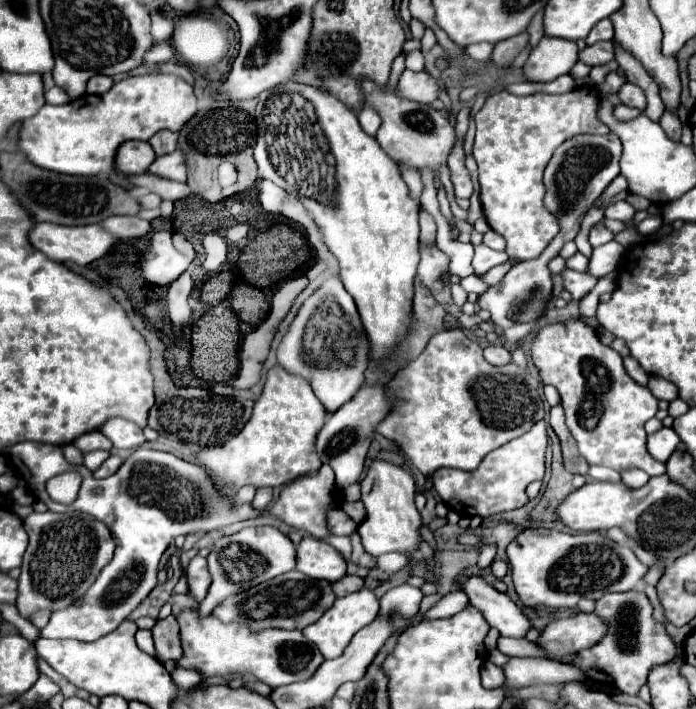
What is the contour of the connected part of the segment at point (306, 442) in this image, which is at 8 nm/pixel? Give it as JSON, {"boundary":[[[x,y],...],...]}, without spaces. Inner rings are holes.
{"boundary":[[[277,364],[267,372],[263,392],[243,430],[225,444],[199,450],[195,462],[207,470],[217,490],[223,494],[227,494],[227,488],[241,488],[247,484],[257,488],[283,486],[291,480],[315,474],[321,468],[321,460],[313,450],[313,438],[325,424],[325,418],[325,406],[313,394],[309,382]]]}

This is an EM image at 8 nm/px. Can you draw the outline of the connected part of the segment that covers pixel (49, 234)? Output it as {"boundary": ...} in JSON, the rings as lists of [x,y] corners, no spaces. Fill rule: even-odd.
{"boundary":[[[35,224],[29,232],[29,242],[33,248],[37,248],[39,252],[43,252],[47,258],[55,260],[55,262],[73,262],[77,266],[87,266],[89,262],[105,256],[109,252],[109,248],[115,244],[115,238],[101,230],[99,224],[93,226],[57,226],[57,224]]]}

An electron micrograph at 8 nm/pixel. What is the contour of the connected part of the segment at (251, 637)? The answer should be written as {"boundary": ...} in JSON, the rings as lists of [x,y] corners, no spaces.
{"boundary":[[[183,610],[177,620],[181,626],[181,644],[185,652],[177,664],[185,668],[197,668],[205,678],[223,676],[229,672],[251,672],[257,676],[257,680],[277,688],[281,684],[293,684],[311,678],[325,660],[319,648],[311,644],[301,630],[269,628],[253,634],[245,626],[223,624],[213,616],[199,618],[197,610]]]}

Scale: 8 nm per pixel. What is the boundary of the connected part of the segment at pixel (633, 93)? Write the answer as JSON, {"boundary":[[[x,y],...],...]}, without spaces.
{"boundary":[[[625,84],[621,90],[619,90],[619,98],[621,98],[621,102],[625,104],[625,106],[633,106],[633,108],[637,108],[637,110],[645,110],[645,94],[643,94],[643,90],[639,88],[639,86],[635,86],[635,84]]]}

